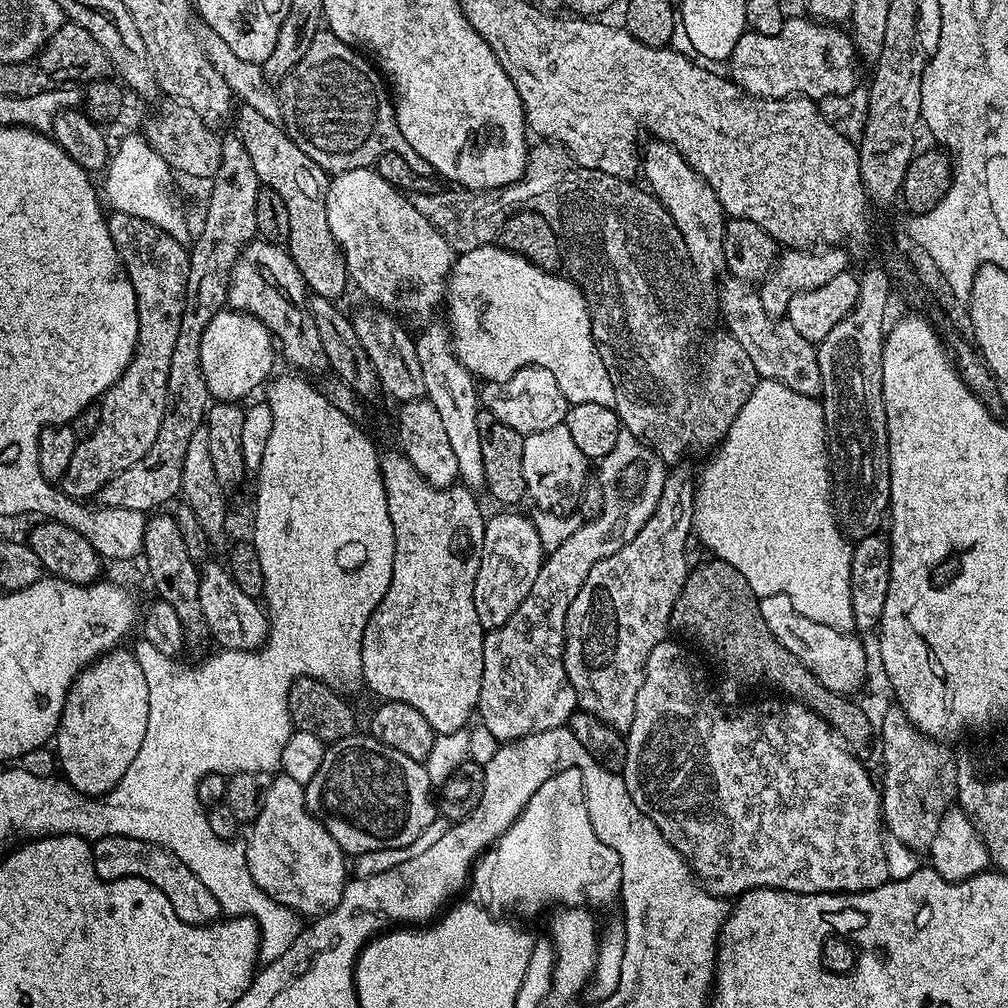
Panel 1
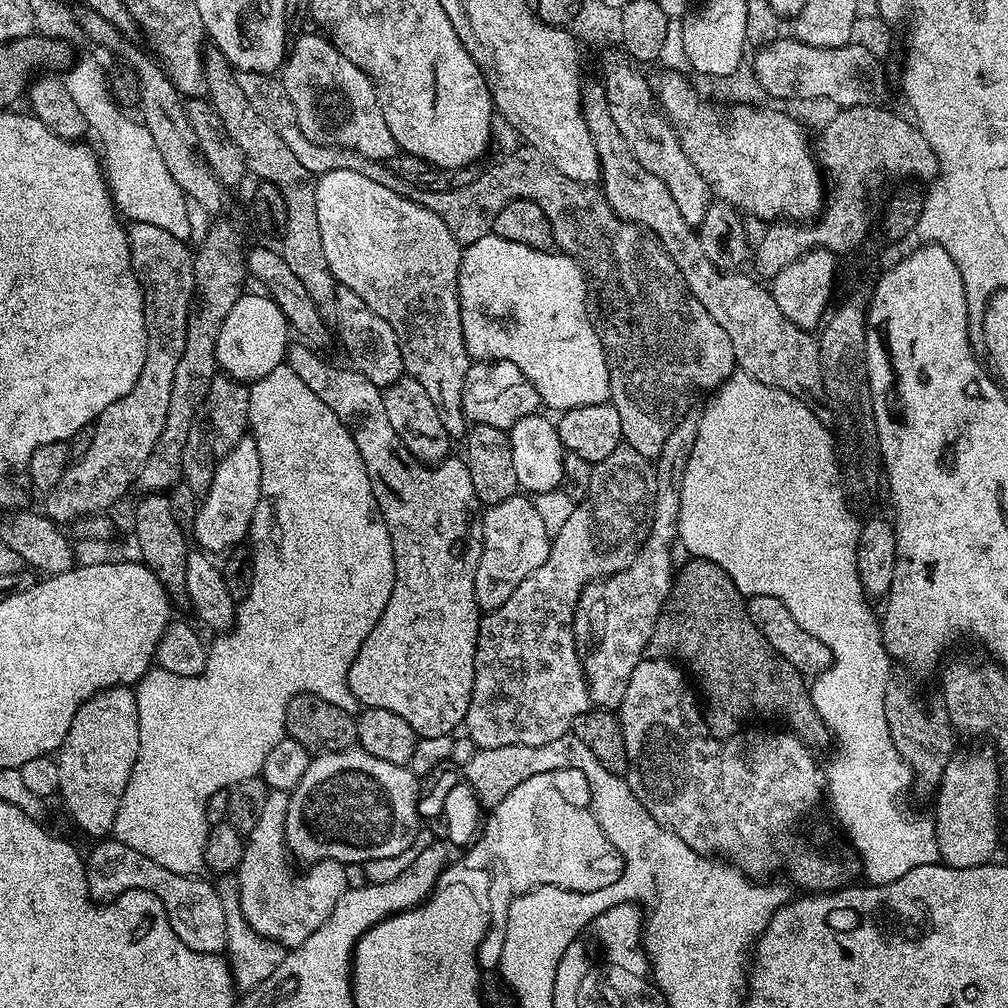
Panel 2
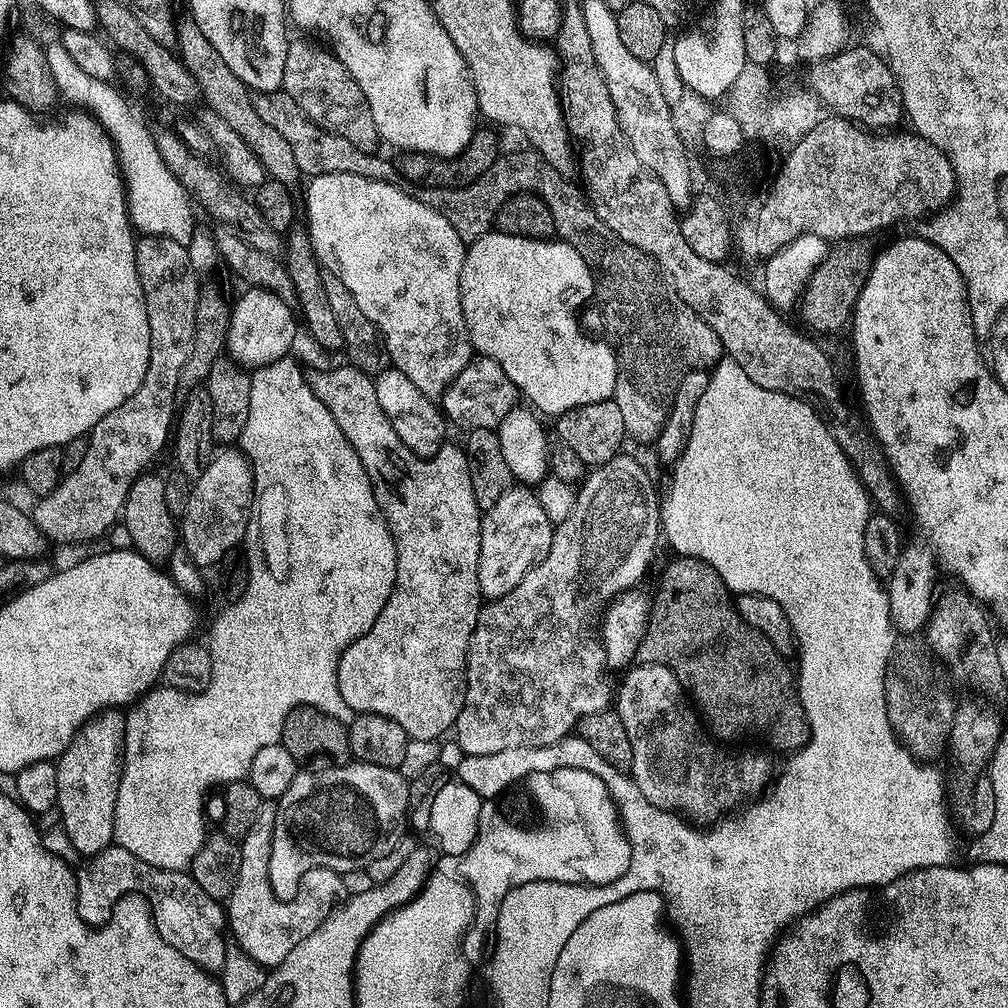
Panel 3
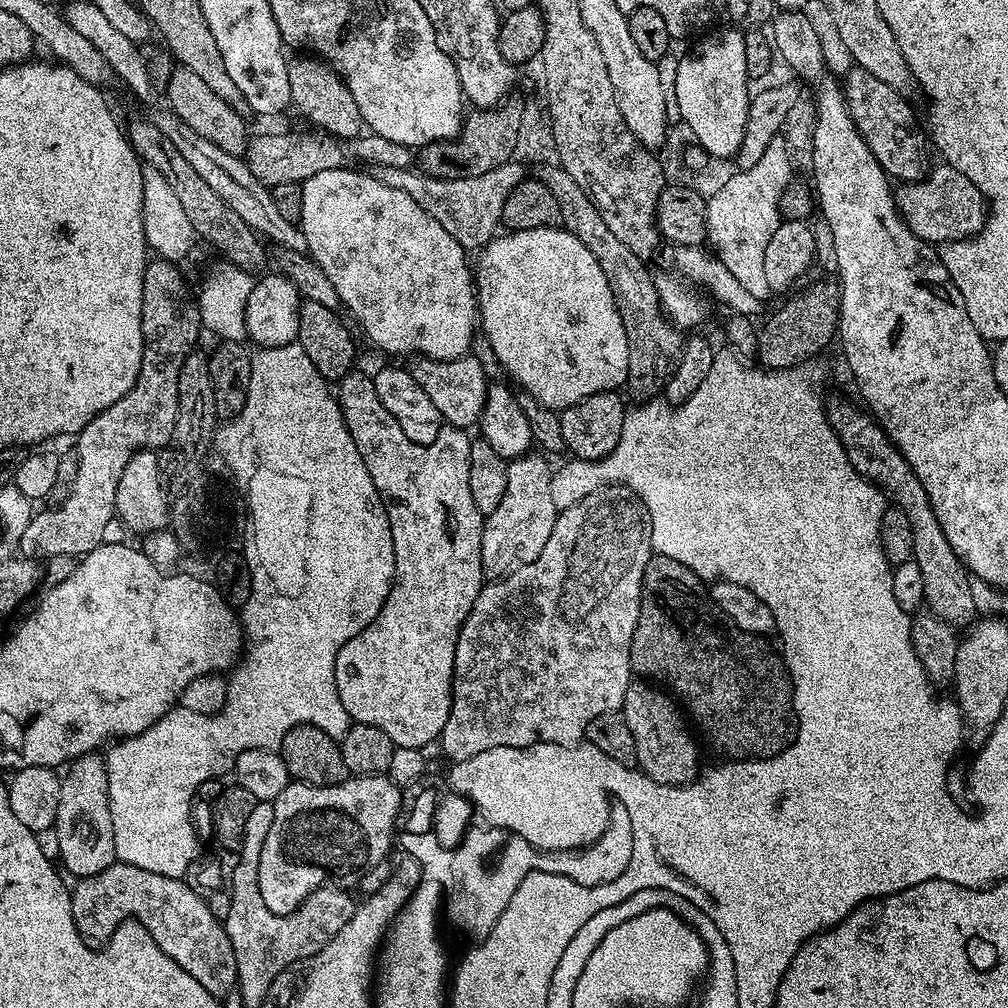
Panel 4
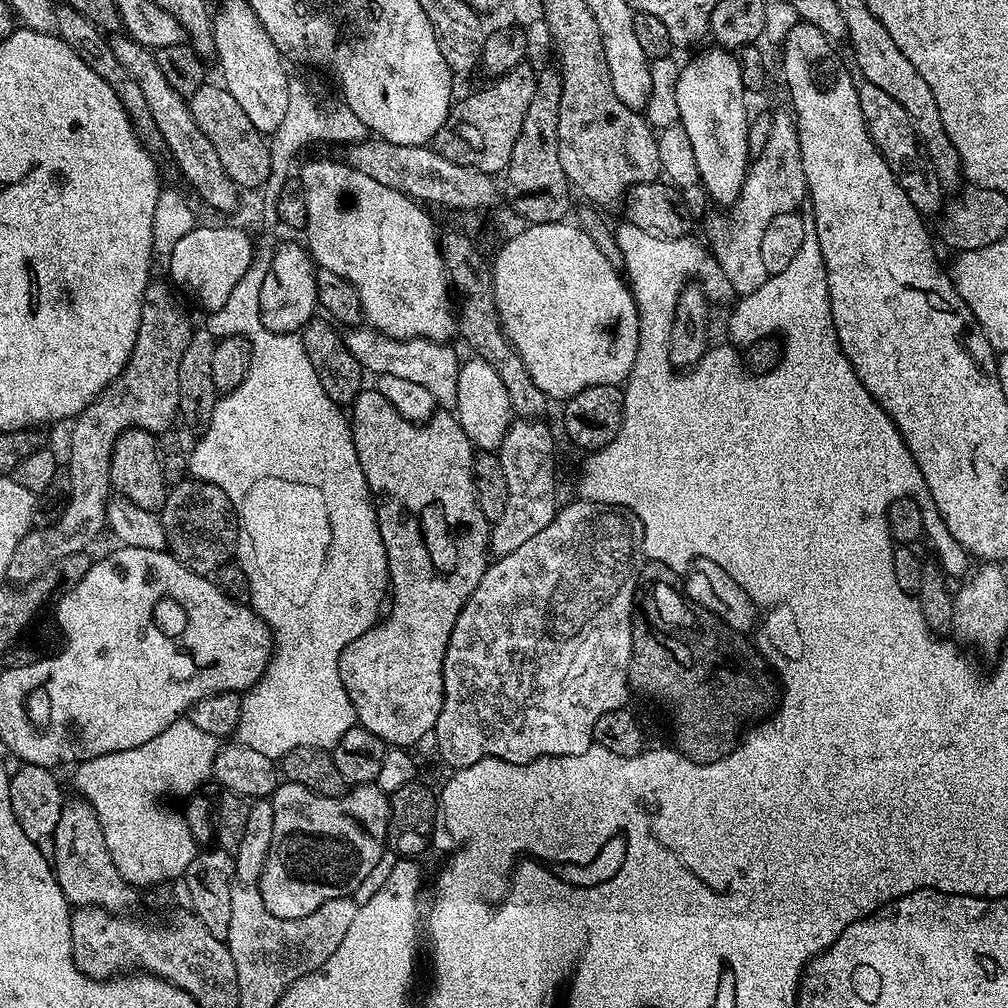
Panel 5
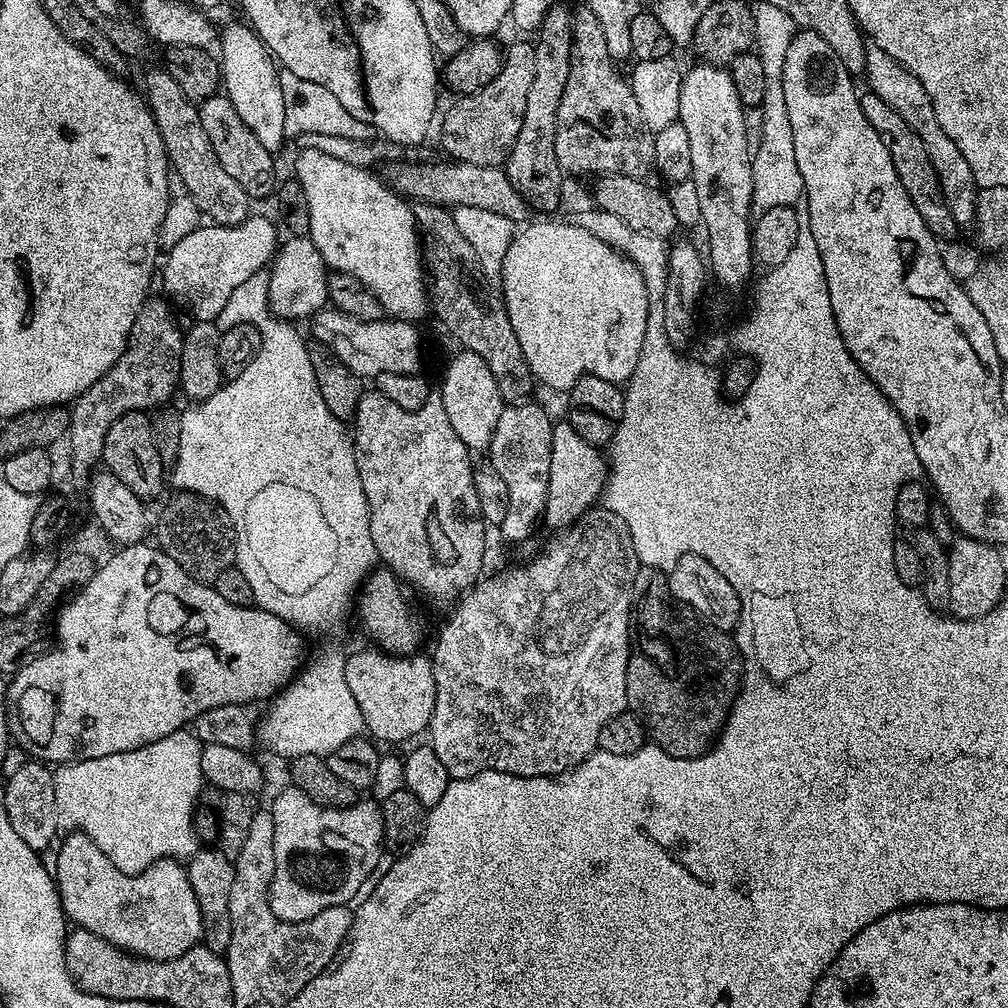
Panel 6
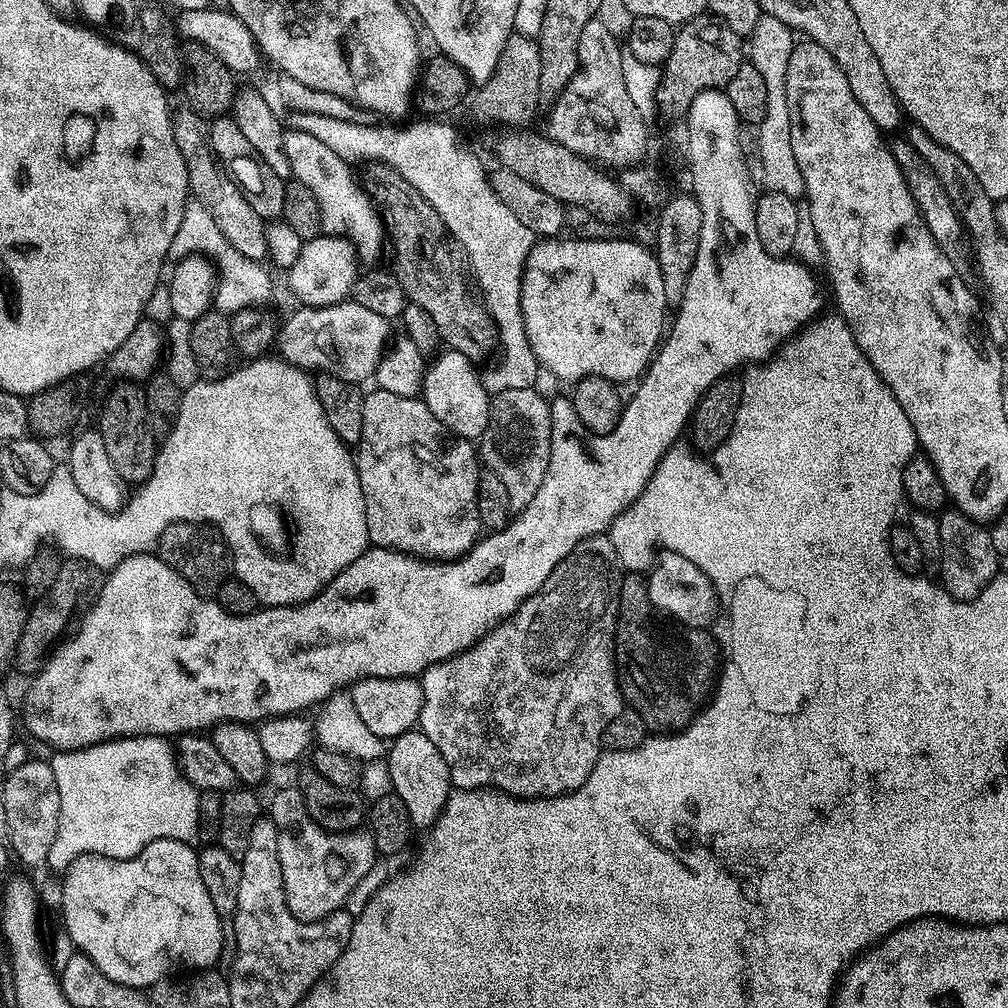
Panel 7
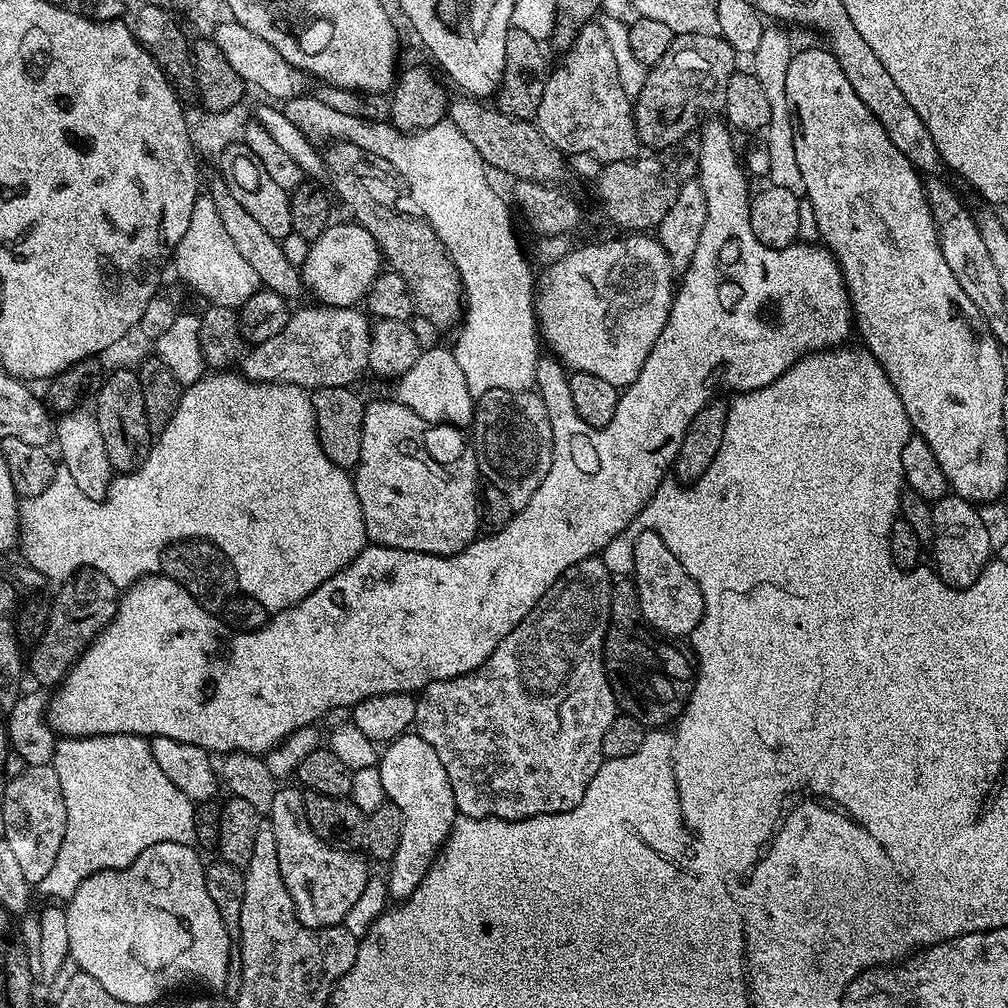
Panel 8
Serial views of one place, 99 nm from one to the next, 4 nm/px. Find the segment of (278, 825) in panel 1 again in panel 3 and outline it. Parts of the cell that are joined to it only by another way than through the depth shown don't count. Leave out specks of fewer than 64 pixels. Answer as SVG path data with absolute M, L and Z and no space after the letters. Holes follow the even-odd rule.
M261 803L258 818L254 818L254 826L250 826L250 834L239 841L242 866L238 866L238 882L226 901L226 924L235 947L241 948L265 970L281 964L286 954L290 954L290 950L294 950L302 938L310 938L310 934L314 934L314 930L318 930L324 919L336 911L341 901L349 895L344 885L345 877L341 873L329 868L315 868L301 878L300 888L293 900L276 899L268 881L268 859L275 817L275 803Z

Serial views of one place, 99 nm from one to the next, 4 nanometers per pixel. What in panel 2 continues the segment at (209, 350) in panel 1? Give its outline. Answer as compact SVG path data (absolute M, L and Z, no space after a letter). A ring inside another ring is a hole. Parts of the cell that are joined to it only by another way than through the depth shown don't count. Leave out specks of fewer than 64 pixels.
M245 291L244 295L238 298L238 302L230 306L230 314L226 314L222 330L218 330L216 343L217 369L223 375L245 382L266 378L270 370L285 363L290 347L290 329L286 314L282 314L282 310L272 301L271 296L257 292Z

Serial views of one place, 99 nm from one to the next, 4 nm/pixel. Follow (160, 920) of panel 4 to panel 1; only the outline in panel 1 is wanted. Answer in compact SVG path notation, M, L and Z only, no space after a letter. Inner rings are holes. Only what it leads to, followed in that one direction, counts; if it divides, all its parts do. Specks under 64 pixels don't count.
M107 836L92 844L92 861L102 880L137 876L158 886L158 890L166 894L170 906L174 906L174 914L178 914L182 922L211 924L221 919L222 913L214 894L210 894L210 890L206 890L206 886L198 882L195 874L178 857L172 856L164 848L159 848L157 844L138 838Z

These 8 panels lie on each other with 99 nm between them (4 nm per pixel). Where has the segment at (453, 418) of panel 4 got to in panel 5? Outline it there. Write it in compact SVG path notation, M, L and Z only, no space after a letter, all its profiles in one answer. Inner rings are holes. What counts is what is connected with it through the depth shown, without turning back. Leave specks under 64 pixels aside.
M357 326L345 331L343 337L346 346L350 350L350 354L354 354L354 358L358 361L361 369L363 369L365 373L375 374L376 376L394 374L397 378L407 378L408 381L414 382L418 386L426 386L426 390L430 390L430 394L434 394L437 405L439 405L441 409L455 409L458 374L460 373L462 360L461 357L456 357L454 349L448 348L452 346L438 340L423 340L422 338L399 340L398 338L390 338L386 334L377 332L376 329L371 326Z

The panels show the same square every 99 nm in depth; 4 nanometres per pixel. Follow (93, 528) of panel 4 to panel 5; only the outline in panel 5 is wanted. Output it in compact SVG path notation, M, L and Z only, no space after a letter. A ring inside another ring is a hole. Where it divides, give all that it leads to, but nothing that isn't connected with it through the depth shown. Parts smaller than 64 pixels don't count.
M150 282L144 291L142 298L142 310L138 322L138 338L134 342L134 350L126 362L126 366L111 384L105 386L103 392L87 404L79 416L75 417L71 425L72 437L68 440L68 459L66 465L70 472L70 498L65 508L65 513L53 525L45 528L35 528L26 533L22 542L14 549L10 557L7 579L13 585L23 586L28 584L44 569L59 565L61 560L67 560L70 554L83 552L89 546L88 543L101 531L105 531L106 506L110 499L110 462L112 451L118 442L118 438L126 430L141 428L153 434L159 434L171 429L172 419L177 419L180 411L180 391L178 390L178 365L182 362L182 350L186 350L186 342L190 342L194 325L188 321L186 313L180 309L176 296L164 284Z

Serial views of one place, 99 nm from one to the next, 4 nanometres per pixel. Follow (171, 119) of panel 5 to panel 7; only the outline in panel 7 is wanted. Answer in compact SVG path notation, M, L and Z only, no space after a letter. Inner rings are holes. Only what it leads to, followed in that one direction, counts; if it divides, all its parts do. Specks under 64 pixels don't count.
M180 106L180 109L175 109L172 117L172 129L174 142L178 142L178 150L182 150L182 159L186 162L191 199L206 206L206 214L214 218L214 226L222 230L226 242L230 242L230 246L238 250L238 254L251 260L263 261L267 251L265 221L261 220L258 214L254 214L250 202L246 202L243 190L232 181L225 165L216 159L212 143L208 140L208 124L205 117L199 116L187 106Z

